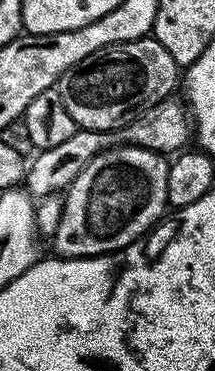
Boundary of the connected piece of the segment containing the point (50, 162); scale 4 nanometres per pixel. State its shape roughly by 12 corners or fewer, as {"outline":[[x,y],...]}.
{"outline":[[180,101],[147,106],[115,130],[78,129],[40,151],[23,179],[34,199],[60,195],[102,150],[166,156],[191,138]]}

